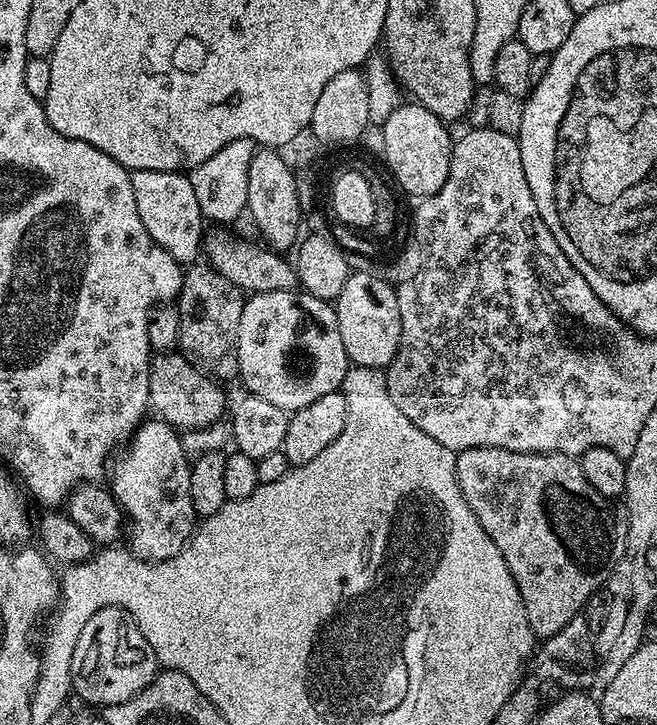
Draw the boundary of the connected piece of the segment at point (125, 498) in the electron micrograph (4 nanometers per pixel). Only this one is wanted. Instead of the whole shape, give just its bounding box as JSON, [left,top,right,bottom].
[110,418,198,560]

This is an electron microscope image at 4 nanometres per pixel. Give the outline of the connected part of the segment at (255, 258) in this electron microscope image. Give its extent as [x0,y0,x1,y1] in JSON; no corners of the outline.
[202,227,297,294]

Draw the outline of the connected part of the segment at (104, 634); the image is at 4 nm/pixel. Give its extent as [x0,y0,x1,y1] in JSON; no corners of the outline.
[72,608,158,709]

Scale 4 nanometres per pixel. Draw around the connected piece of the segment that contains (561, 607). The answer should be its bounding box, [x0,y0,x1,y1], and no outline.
[456,448,627,638]

